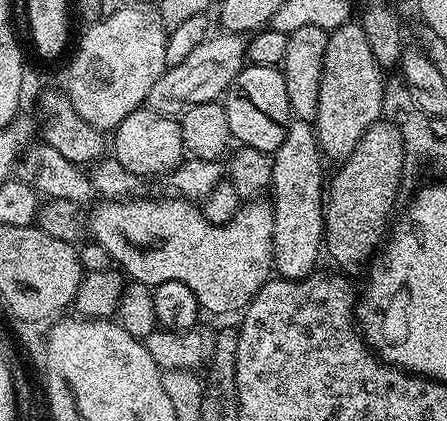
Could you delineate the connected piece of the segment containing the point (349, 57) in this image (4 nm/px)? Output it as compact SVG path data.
M351 21L329 32L320 77L318 112L312 120L318 144L327 160L346 159L367 129L383 118L382 102L386 99L386 87L382 84L382 75L383 68L379 67L376 57L372 57L372 48L368 45L368 37L364 37L361 22Z

